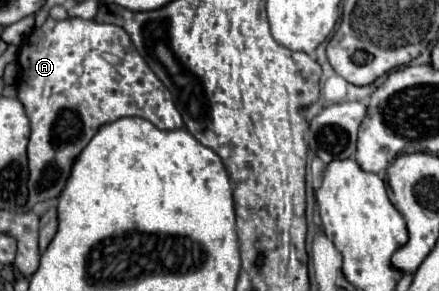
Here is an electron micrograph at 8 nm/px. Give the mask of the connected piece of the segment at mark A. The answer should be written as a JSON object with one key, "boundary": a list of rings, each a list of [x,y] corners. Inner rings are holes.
{"boundary":[[[48,17],[42,27],[34,29],[22,41],[18,63],[22,67],[18,99],[22,101],[26,115],[32,123],[32,133],[28,141],[30,177],[28,177],[28,201],[24,205],[26,209],[34,207],[40,201],[60,197],[70,177],[70,169],[74,161],[78,159],[82,149],[90,143],[90,139],[98,133],[102,125],[118,121],[122,117],[142,117],[164,131],[184,127],[182,115],[178,113],[170,91],[154,75],[154,71],[148,67],[144,57],[136,51],[134,43],[130,41],[130,35],[118,25],[98,23],[94,19],[78,19],[78,17],[62,19],[62,21]],[[108,53],[120,59],[120,63],[110,63],[106,59]]]}

